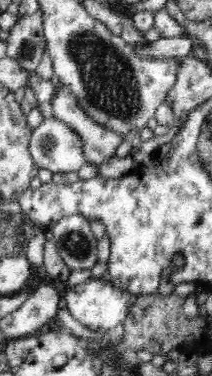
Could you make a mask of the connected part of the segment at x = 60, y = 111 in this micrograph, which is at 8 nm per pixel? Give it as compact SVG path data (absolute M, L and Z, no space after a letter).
M57 82L56 91L50 101L54 117L65 122L81 138L83 153L89 164L99 167L115 156L115 150L124 139L115 131L107 131L101 124L93 121L78 105L70 91Z

